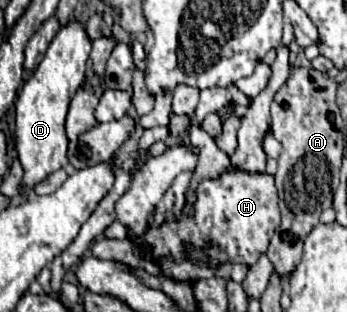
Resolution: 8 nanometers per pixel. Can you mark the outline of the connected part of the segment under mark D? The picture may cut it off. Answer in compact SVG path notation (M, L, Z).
M70 19L58 29L54 39L48 45L48 51L42 63L34 69L32 77L24 83L18 101L16 101L16 151L24 167L22 177L22 197L28 197L34 185L46 179L56 169L64 167L68 139L64 131L64 119L68 113L70 99L84 81L86 61L90 55L90 37L84 25L76 19Z

